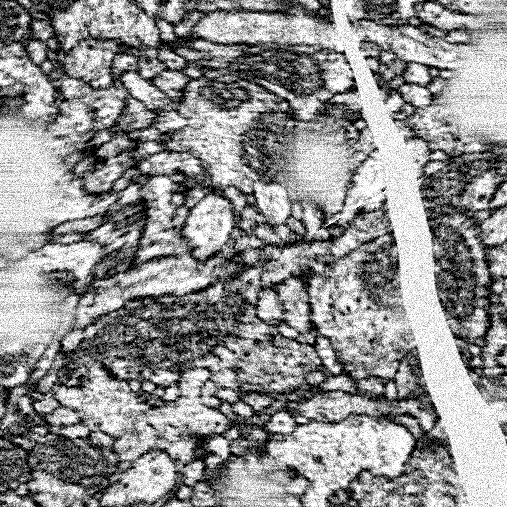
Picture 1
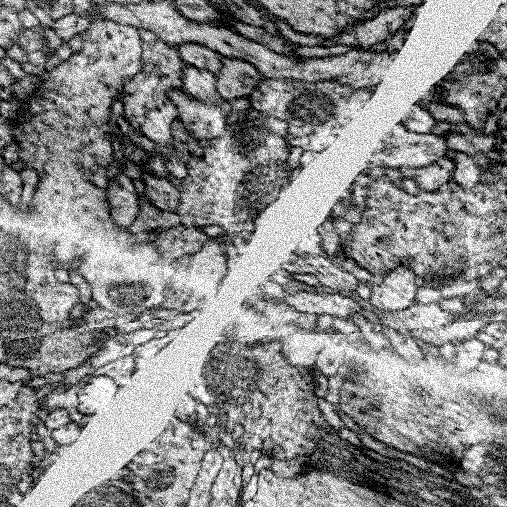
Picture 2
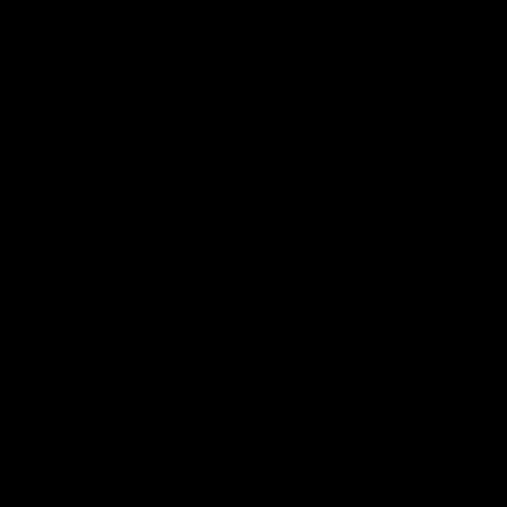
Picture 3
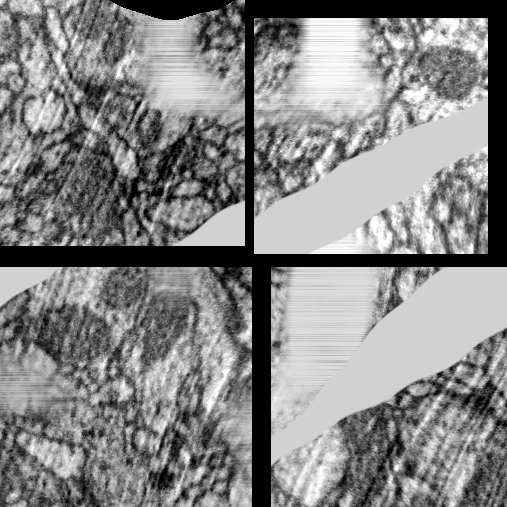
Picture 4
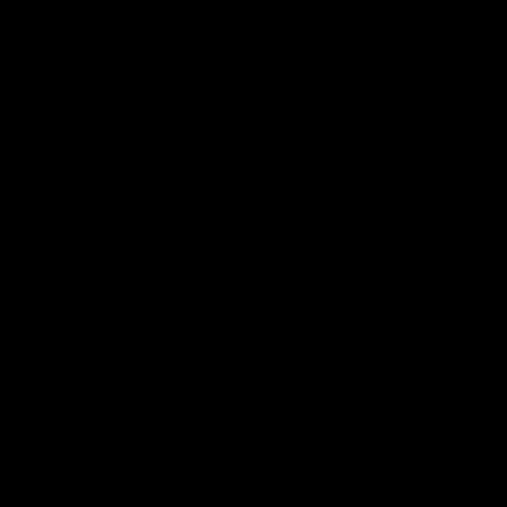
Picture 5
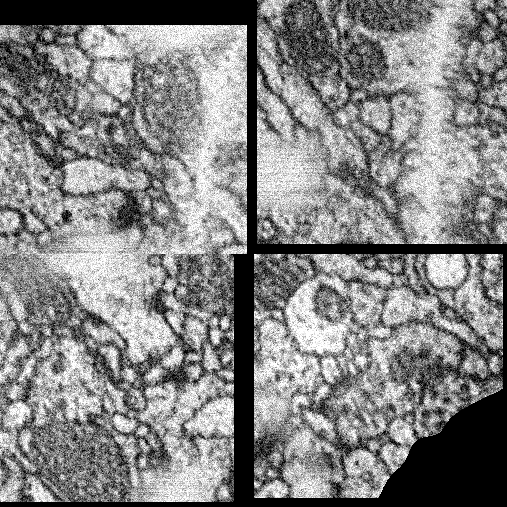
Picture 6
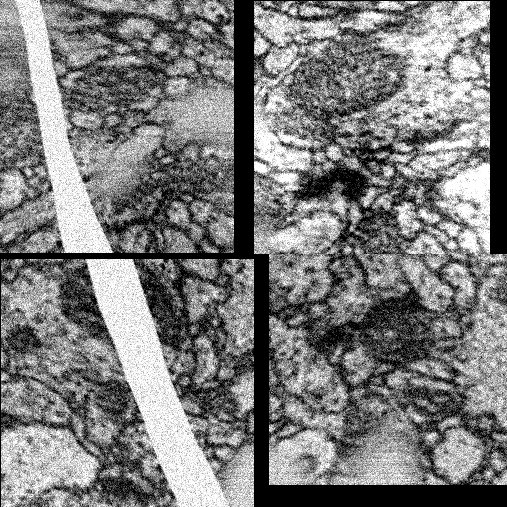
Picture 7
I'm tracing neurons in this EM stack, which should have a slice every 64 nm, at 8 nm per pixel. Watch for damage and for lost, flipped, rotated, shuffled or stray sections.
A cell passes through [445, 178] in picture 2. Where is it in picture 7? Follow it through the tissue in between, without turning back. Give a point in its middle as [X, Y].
[177, 87]

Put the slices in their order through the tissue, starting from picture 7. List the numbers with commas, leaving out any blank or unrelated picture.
7, 1, 6, 4, 2

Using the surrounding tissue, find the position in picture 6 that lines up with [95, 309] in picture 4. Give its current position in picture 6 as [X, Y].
[384, 33]

